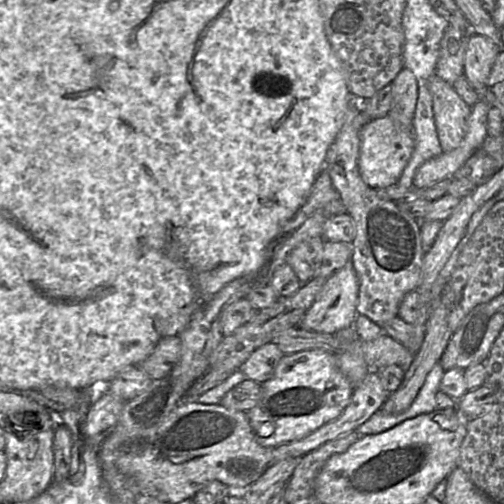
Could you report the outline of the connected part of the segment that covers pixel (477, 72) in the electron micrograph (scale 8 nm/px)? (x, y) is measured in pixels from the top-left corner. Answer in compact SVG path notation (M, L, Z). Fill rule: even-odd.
M475 33L469 36L465 52L464 75L477 92L488 87L487 80L500 50L501 47L486 36Z

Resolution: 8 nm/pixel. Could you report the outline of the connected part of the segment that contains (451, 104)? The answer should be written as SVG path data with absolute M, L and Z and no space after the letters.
M434 74L429 81L429 91L442 151L450 152L459 147L464 139L472 107L461 99L453 85L437 74Z

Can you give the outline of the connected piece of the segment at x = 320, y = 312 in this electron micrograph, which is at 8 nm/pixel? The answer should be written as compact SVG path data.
M350 259L341 269L335 271L326 279L316 301L303 316L298 327L305 331L333 335L350 327L358 314L356 311L358 293L359 281Z

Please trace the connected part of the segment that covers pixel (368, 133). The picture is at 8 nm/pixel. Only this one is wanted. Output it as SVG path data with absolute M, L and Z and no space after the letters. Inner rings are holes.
M388 116L370 120L359 132L360 151L358 167L362 180L374 190L382 190L398 182L413 150L412 129L400 130Z

